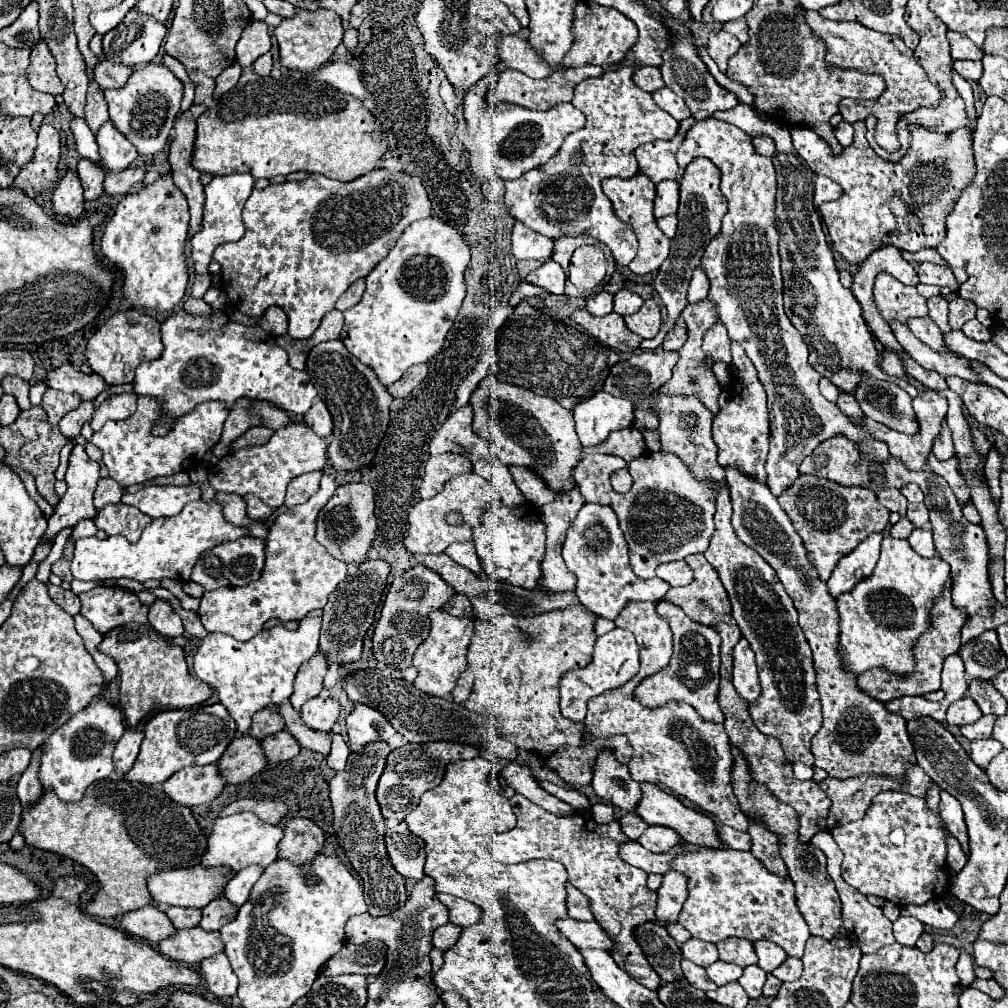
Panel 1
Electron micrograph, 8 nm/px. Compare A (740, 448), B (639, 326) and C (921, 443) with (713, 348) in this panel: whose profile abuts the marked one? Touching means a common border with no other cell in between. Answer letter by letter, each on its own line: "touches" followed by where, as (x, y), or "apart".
A: touches (730, 352)
B: apart
C: touches (725, 329)

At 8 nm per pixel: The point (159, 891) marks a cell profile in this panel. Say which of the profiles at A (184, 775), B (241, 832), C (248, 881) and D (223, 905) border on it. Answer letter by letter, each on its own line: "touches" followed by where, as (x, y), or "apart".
A: apart
B: touches (217, 866)
C: touches (227, 882)
D: touches (209, 902)

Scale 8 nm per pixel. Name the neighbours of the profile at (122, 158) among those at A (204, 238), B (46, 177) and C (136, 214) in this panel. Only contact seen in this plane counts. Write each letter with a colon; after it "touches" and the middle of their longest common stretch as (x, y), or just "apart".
A: apart
B: apart
C: apart

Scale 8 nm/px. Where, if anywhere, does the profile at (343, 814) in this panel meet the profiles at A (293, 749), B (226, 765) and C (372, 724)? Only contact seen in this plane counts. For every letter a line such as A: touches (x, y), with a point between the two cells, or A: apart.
A: apart
B: apart
C: touches (376, 740)

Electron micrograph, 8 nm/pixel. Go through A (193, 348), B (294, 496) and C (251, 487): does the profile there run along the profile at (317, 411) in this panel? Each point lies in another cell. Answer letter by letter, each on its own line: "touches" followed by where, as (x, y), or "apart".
A: touches (311, 406)
B: apart
C: touches (311, 428)

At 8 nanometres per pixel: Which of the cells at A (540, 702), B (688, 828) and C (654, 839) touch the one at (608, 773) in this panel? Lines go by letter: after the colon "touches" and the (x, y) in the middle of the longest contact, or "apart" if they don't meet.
A: touches (599, 753)
B: touches (639, 798)
C: apart

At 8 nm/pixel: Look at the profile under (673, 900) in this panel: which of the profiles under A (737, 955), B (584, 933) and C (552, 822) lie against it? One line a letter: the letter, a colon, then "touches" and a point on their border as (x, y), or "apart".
A: apart
B: apart
C: touches (656, 905)

